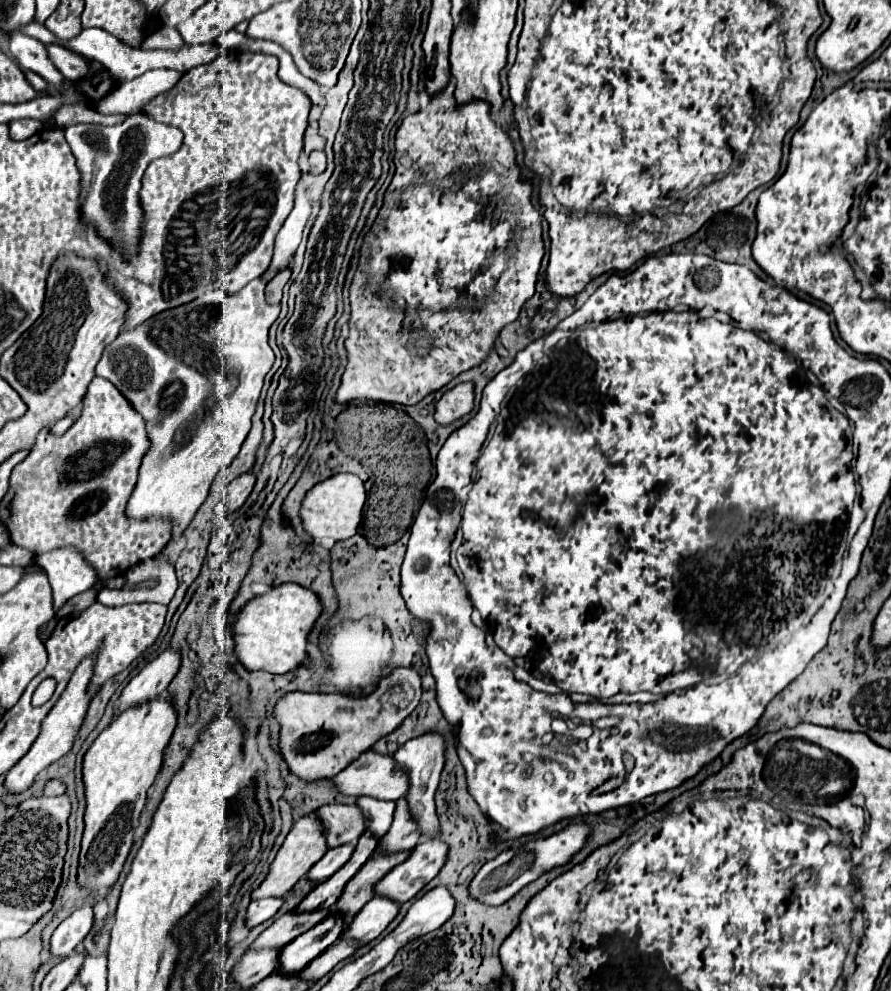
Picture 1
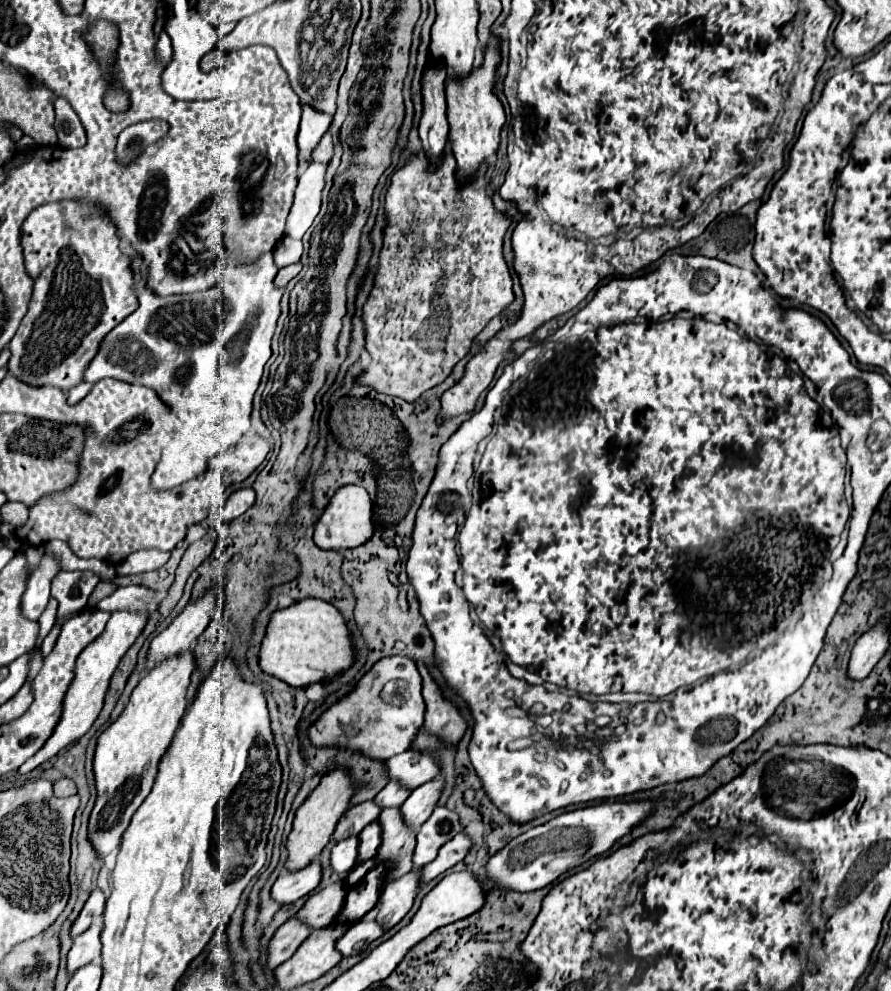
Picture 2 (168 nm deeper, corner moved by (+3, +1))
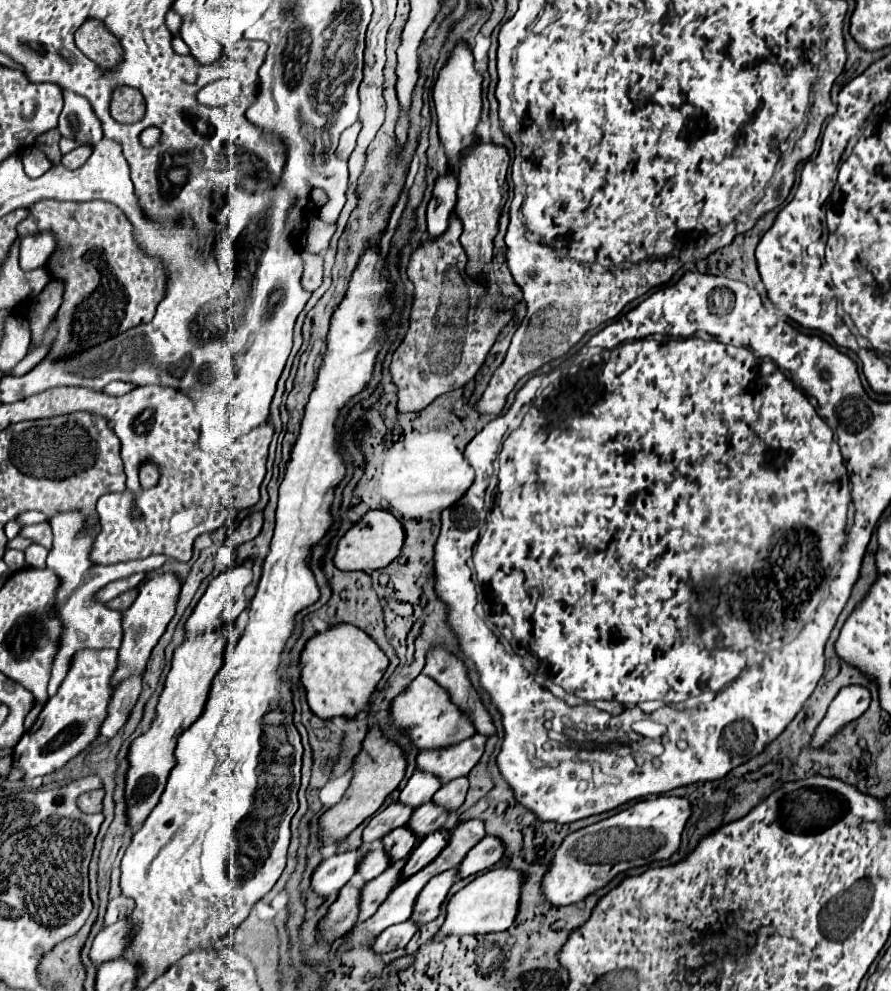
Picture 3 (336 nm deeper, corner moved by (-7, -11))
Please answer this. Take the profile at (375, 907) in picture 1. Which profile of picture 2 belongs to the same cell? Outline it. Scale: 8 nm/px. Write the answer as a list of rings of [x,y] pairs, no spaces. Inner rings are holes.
[[[412,869],[406,873],[406,877],[398,877],[398,881],[388,881],[380,893],[376,921],[380,921],[386,929],[400,923],[402,917],[412,909],[418,889],[420,869]]]

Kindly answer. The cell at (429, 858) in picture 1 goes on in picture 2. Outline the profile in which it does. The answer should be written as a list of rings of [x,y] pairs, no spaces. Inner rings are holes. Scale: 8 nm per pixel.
[[[458,833],[454,839],[450,839],[440,851],[438,851],[438,857],[422,867],[422,883],[428,883],[432,881],[434,877],[438,877],[440,873],[448,871],[450,867],[454,867],[456,863],[460,863],[472,849],[472,839],[466,835],[466,833]]]

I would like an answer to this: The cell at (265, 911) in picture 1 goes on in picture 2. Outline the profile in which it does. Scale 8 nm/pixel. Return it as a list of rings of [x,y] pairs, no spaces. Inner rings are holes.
[[[320,859],[310,861],[310,865],[298,871],[282,871],[272,887],[272,897],[278,903],[294,903],[296,899],[312,893],[322,879]]]

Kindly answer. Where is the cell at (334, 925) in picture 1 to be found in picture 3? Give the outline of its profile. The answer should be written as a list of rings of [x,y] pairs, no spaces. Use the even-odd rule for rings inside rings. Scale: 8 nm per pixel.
[[[440,831],[440,833],[432,833],[428,837],[424,837],[416,849],[412,849],[412,853],[406,857],[406,865],[404,869],[400,871],[400,881],[408,879],[410,875],[418,873],[420,869],[424,869],[446,845],[446,839],[448,839],[448,833]]]

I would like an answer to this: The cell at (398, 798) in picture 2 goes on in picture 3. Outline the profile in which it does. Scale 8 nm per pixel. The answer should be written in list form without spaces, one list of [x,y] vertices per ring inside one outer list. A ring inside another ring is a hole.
[[[414,773],[414,775],[408,779],[406,787],[402,789],[398,801],[400,801],[402,805],[408,805],[408,807],[416,809],[416,807],[428,803],[428,801],[432,799],[432,795],[434,795],[440,787],[442,787],[442,785],[440,785],[440,781],[438,781],[436,777],[432,777],[432,775],[428,775],[428,773]]]

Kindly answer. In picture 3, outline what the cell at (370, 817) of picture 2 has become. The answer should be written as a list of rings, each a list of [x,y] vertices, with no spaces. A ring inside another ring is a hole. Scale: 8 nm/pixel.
[[[392,803],[384,811],[376,813],[370,819],[370,823],[366,825],[366,829],[364,829],[364,835],[362,835],[364,845],[370,845],[372,841],[382,839],[386,833],[390,833],[390,831],[394,831],[398,827],[404,827],[408,823],[408,817],[412,815],[412,811],[414,811],[412,807]]]

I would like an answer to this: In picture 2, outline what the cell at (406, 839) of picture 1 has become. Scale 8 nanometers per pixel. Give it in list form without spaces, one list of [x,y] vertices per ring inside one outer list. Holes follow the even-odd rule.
[[[436,777],[420,787],[414,789],[412,797],[400,807],[402,809],[402,817],[404,821],[412,827],[420,827],[428,815],[434,811],[440,795],[442,795],[442,789],[444,789],[444,779],[442,777]]]

